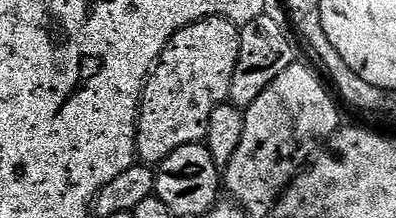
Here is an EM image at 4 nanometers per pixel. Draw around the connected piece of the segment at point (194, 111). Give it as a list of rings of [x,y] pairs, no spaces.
[[[205,17],[202,21],[184,27],[175,37],[170,38],[142,87],[142,103],[133,132],[134,151],[141,164],[157,167],[165,157],[172,155],[172,151],[185,145],[205,142],[206,125],[212,111],[216,111],[218,105],[227,104],[241,42],[239,26],[233,25],[227,17]]]

